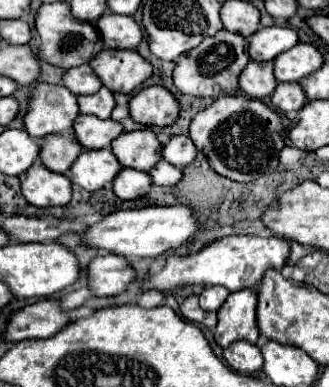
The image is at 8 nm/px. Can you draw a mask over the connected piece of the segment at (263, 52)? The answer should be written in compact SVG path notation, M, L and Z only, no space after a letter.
M264 27L250 37L250 59L272 61L276 55L288 51L298 43L298 31L294 27Z

